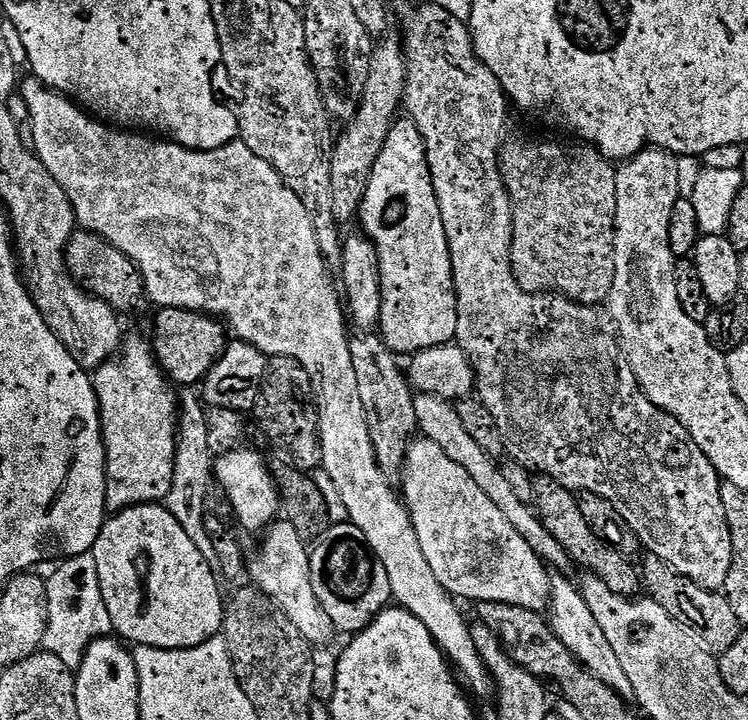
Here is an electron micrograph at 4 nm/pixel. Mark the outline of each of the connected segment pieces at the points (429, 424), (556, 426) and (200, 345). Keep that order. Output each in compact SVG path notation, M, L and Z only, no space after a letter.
M420 394L415 397L413 410L419 431L427 439L433 440L446 454L446 458L450 458L450 462L458 462L458 466L462 466L462 470L466 470L466 474L470 474L470 478L474 478L478 490L482 490L482 494L486 494L486 498L490 498L490 502L494 502L494 506L498 506L498 510L502 510L506 522L510 522L510 526L514 526L514 530L518 530L518 534L522 534L522 538L536 551L536 555L544 561L545 565L549 569L569 566L568 550L550 536L533 509L527 503L524 505L520 501L519 494L508 485L507 478L496 469L495 462L491 460L493 457L484 452L474 442L474 439L466 434L466 430L456 419L453 405L449 401L441 400L439 396Z
M427 4L427 6L406 9L402 16L402 28L404 30L404 32L402 31L402 41L396 46L396 48L400 48L400 64L404 64L404 70L407 72L406 76L401 76L400 80L400 91L404 93L402 106L424 143L428 175L431 178L444 241L448 248L456 314L454 344L464 352L464 357L469 362L470 371L474 377L474 392L477 392L475 395L490 417L491 423L498 433L503 451L508 451L509 458L517 460L522 467L533 468L533 473L536 474L546 474L548 478L556 480L557 483L573 493L598 494L616 509L620 519L624 521L627 531L631 535L633 532L634 535L640 536L641 542L648 547L647 551L651 555L657 556L673 572L689 580L691 584L696 584L699 588L706 589L707 592L720 592L730 572L732 540L728 537L726 504L725 501L720 501L722 481L712 463L700 453L700 449L693 445L687 435L682 434L680 423L673 416L660 411L649 400L644 399L643 395L634 391L633 385L626 379L625 373L618 363L613 337L609 333L609 337L604 333L604 328L600 325L600 316L596 313L598 311L595 307L576 304L556 293L546 294L543 298L538 298L538 296L528 298L524 294L514 292L514 286L508 284L510 280L506 278L506 273L501 269L499 257L494 254L494 242L492 241L494 222L490 222L486 215L477 208L481 194L477 188L481 179L485 178L485 172L490 168L490 163L495 157L494 146L500 139L500 130L506 122L504 108L508 106L508 99L501 90L501 84L494 78L493 72L477 59L467 23L454 19L451 14L438 6Z
M181 308L155 309L156 317L152 320L152 350L161 373L173 385L196 384L203 381L205 373L216 364L216 359L225 350L226 328L215 317L201 312L190 312Z

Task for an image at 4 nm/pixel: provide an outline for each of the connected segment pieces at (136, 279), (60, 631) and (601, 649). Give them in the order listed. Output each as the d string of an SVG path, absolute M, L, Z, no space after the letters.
M76 230L69 235L62 257L63 267L88 291L89 297L95 298L112 307L113 313L125 314L141 299L145 299L144 279L140 277L132 261L107 244L101 236L93 232Z
M92 552L76 555L63 559L61 564L50 576L45 579L47 596L47 622L46 630L43 632L41 649L56 658L61 659L62 664L70 669L77 669L84 660L89 645L96 640L105 639L113 633L112 623L107 601L104 601L101 594L101 584L98 582L97 566L99 559Z
M553 583L550 588L550 612L552 608L552 620L550 618L551 631L576 655L576 659L591 672L592 676L604 683L613 693L627 693L629 686L626 674L618 664L614 651L607 644L606 638L601 632L601 621L597 613L592 613L592 608L576 593L570 584Z

